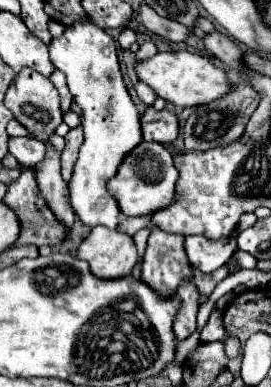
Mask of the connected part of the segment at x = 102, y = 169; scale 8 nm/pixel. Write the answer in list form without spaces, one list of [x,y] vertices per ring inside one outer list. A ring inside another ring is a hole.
[[[89,18],[77,22],[59,38],[53,38],[49,44],[51,62],[67,76],[69,92],[75,104],[83,110],[83,144],[79,150],[79,158],[75,162],[75,172],[69,182],[69,198],[75,214],[81,218],[85,226],[107,226],[117,228],[119,224],[119,204],[113,194],[107,190],[107,182],[119,170],[119,162],[143,140],[143,132],[139,126],[139,112],[131,102],[124,84],[117,48],[113,38],[99,30]]]

